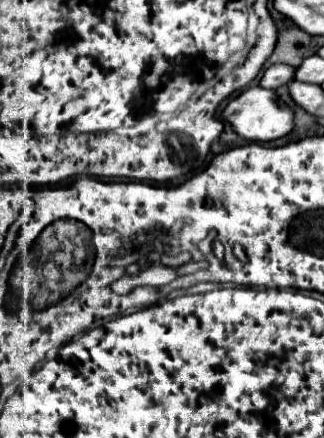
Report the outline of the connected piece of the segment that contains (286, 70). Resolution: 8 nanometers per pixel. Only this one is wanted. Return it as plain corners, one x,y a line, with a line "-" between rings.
271,65
261,77
261,87
279,89
281,85
289,85
289,81
295,81
295,69
291,65

